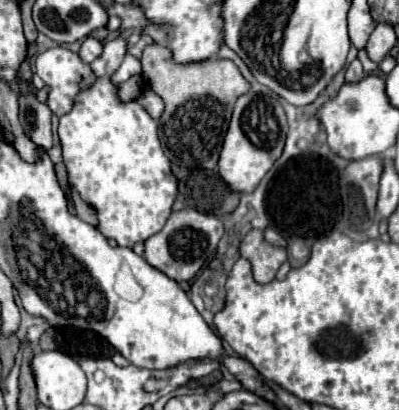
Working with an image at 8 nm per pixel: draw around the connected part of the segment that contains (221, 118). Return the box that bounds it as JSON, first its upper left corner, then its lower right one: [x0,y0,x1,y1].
[141,44,249,168]

